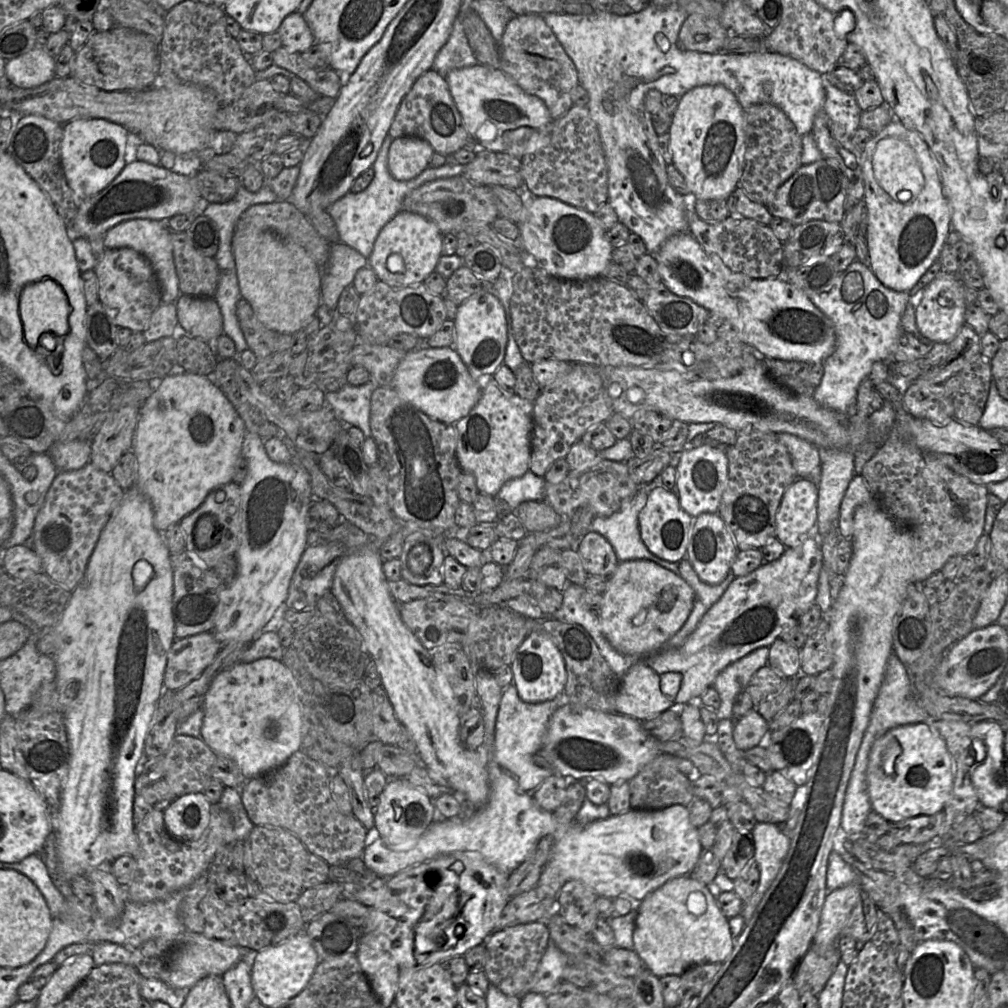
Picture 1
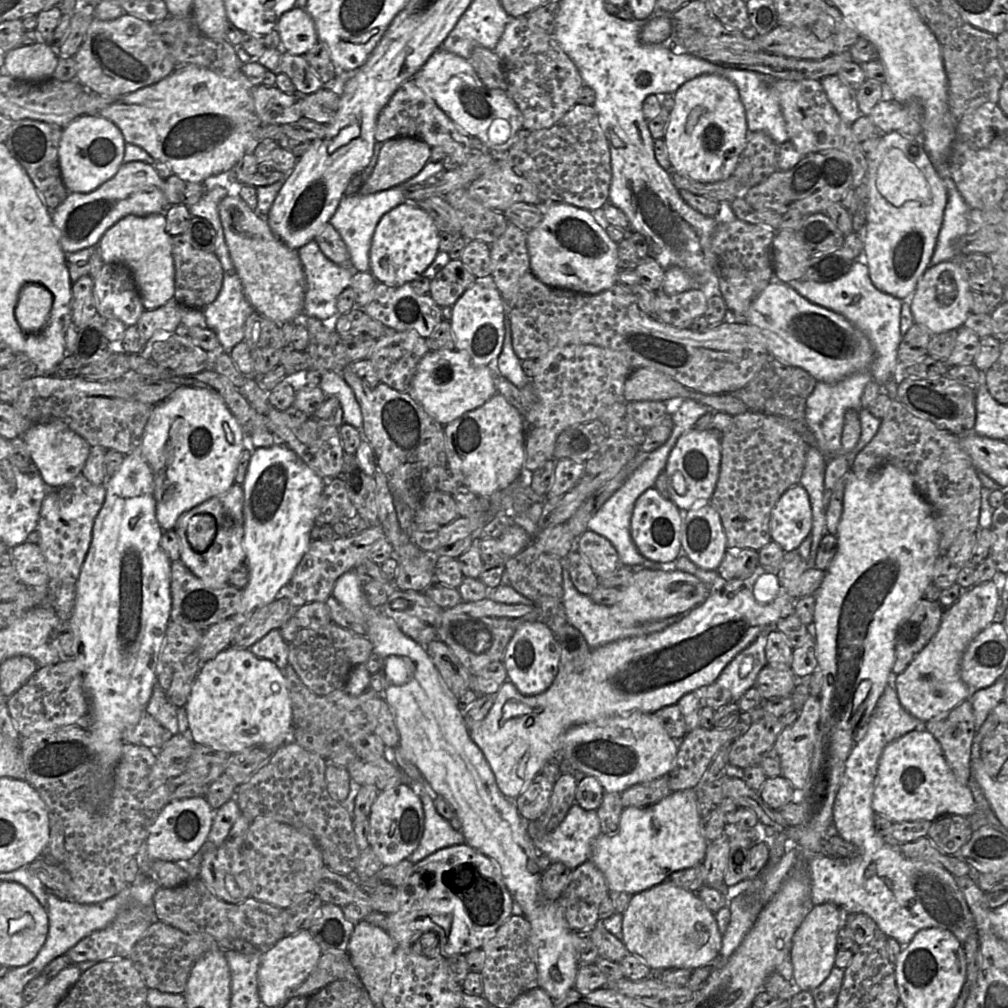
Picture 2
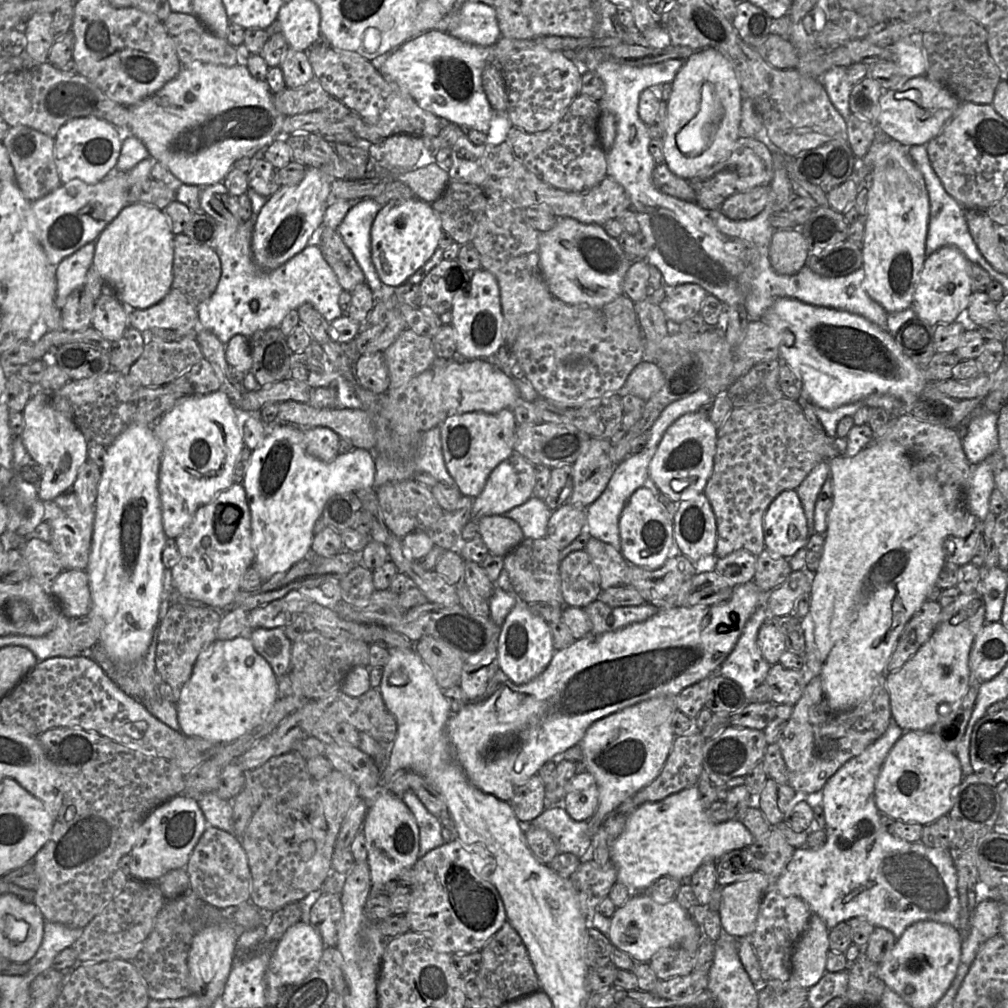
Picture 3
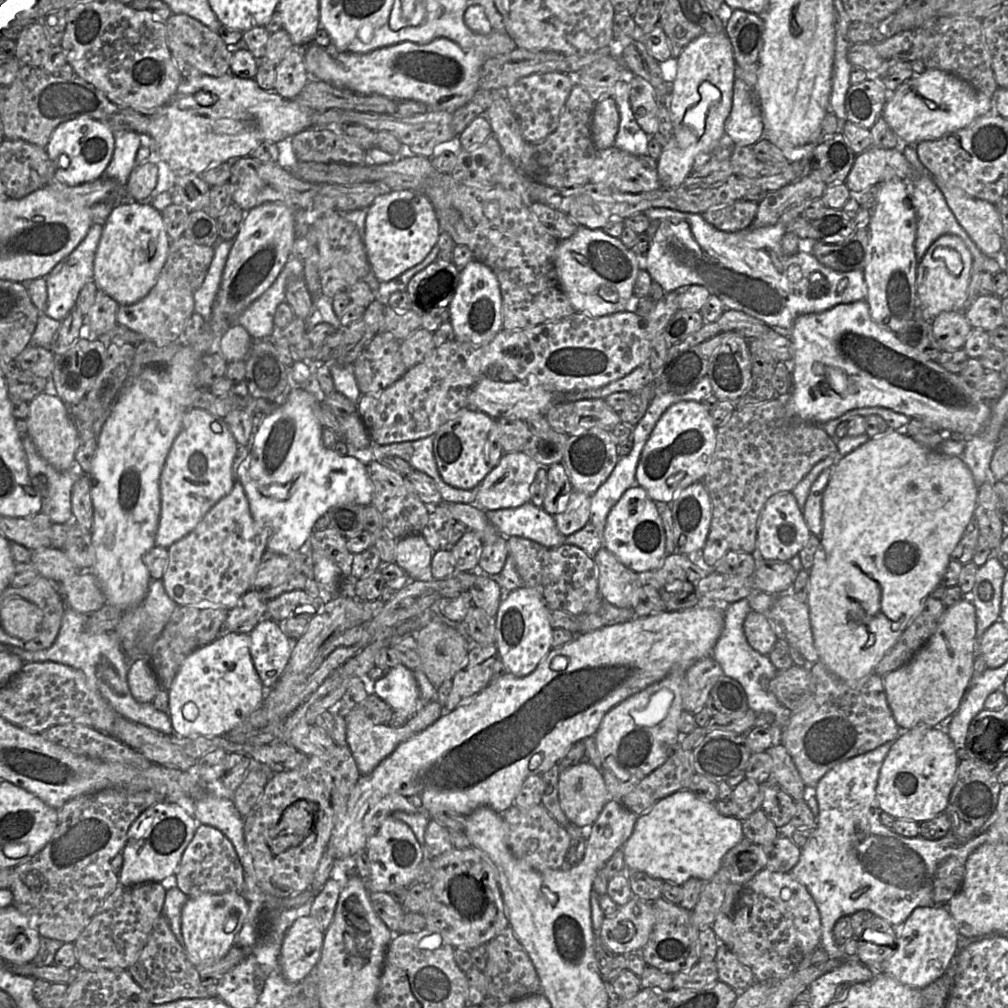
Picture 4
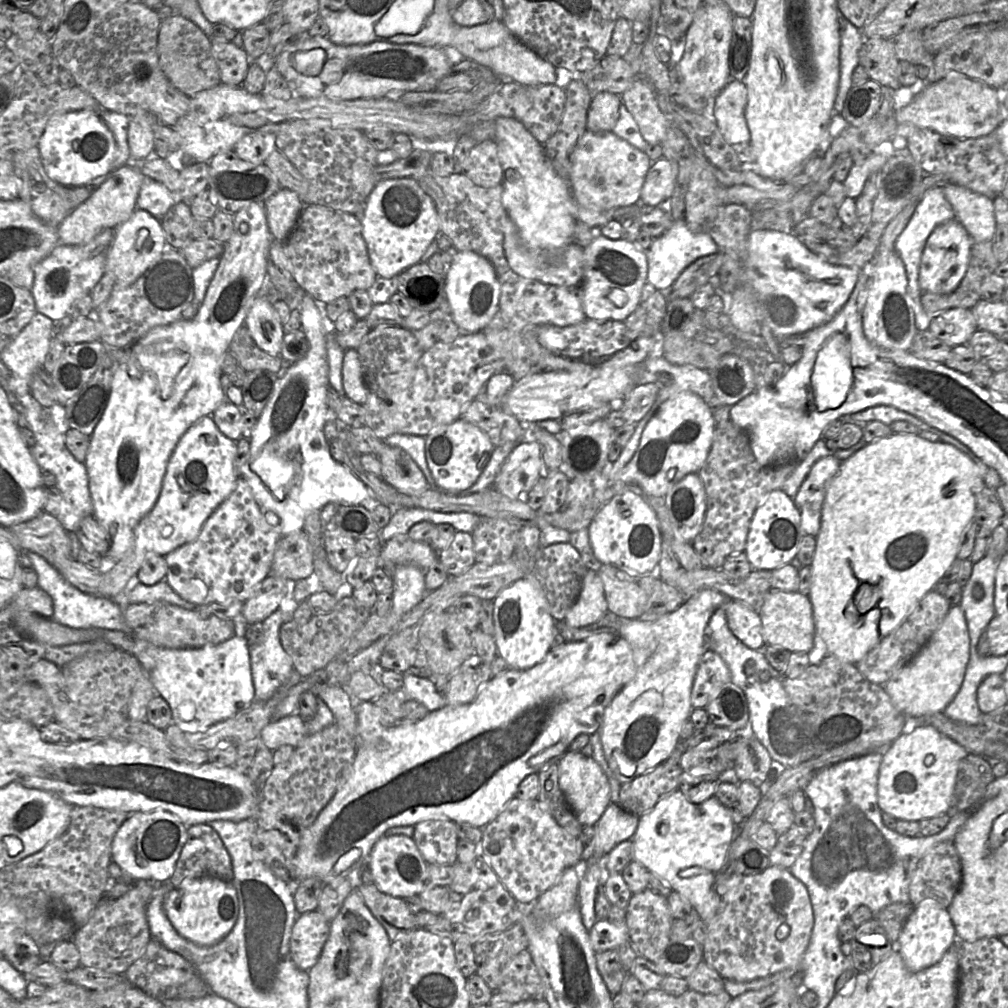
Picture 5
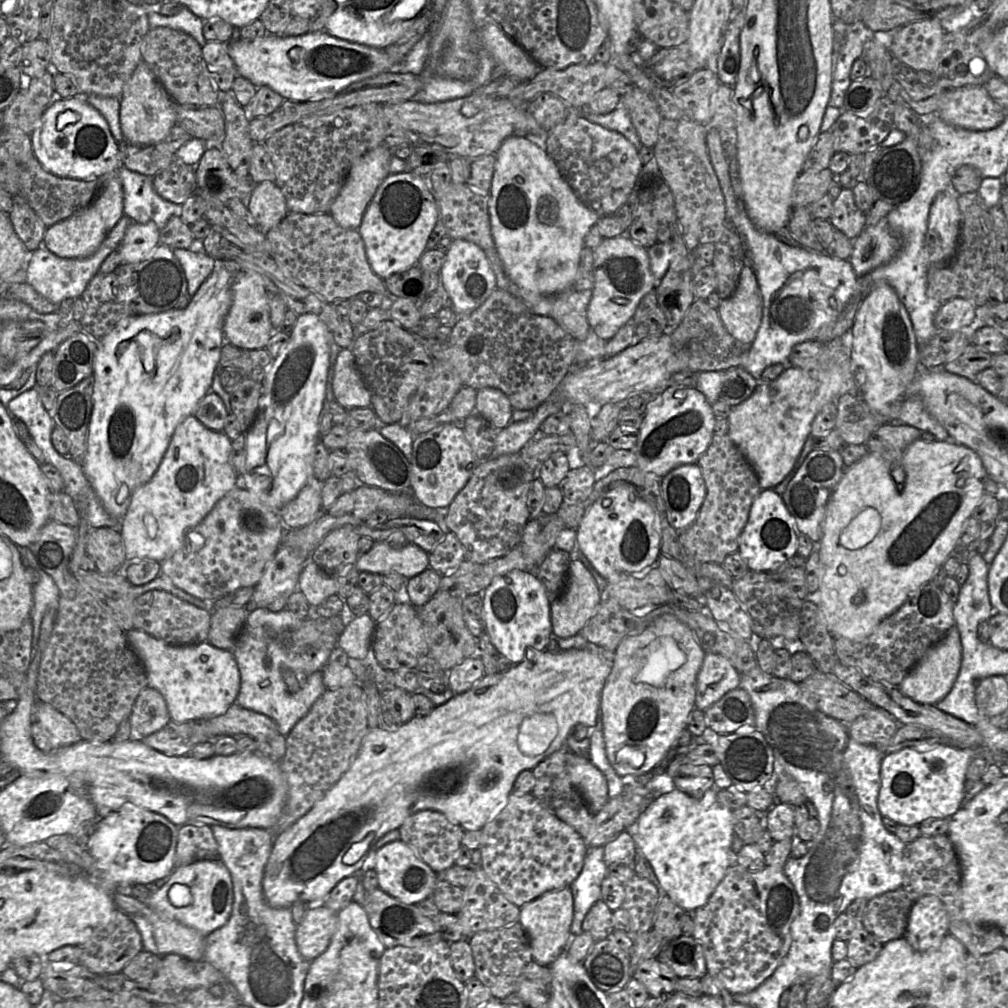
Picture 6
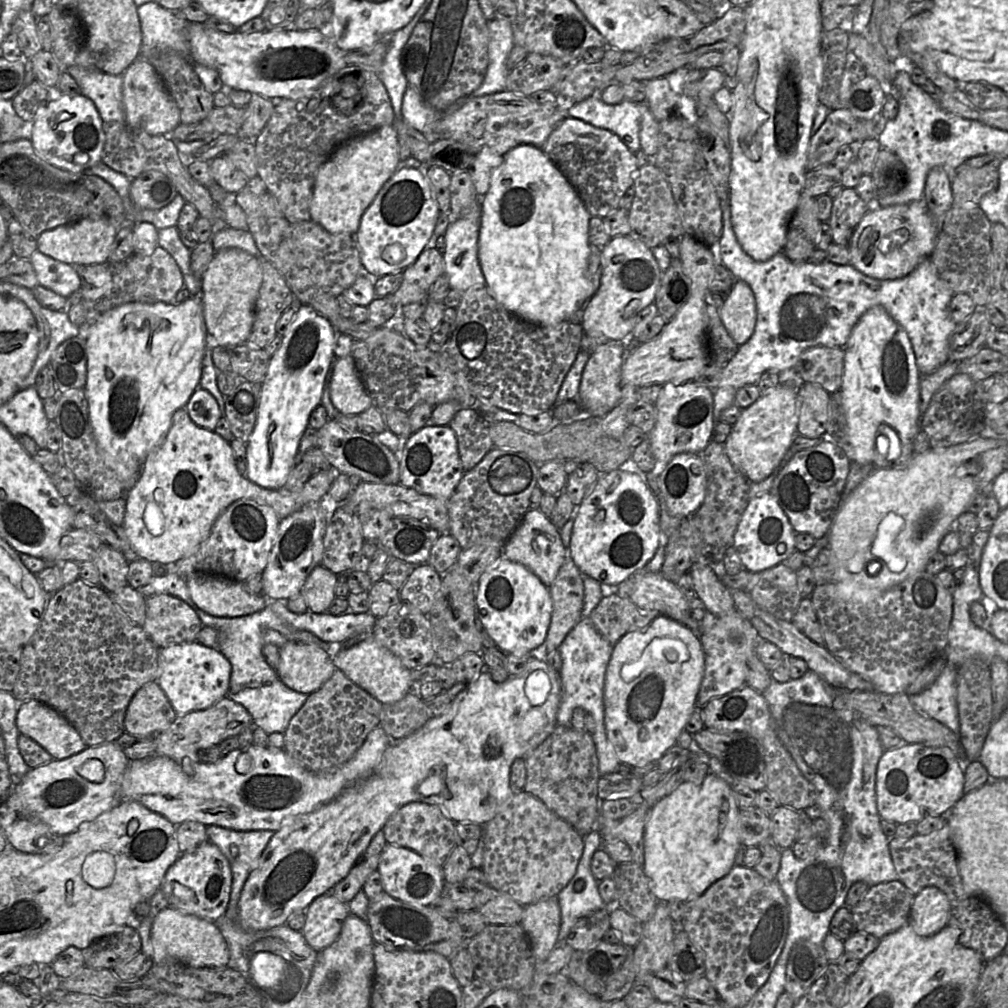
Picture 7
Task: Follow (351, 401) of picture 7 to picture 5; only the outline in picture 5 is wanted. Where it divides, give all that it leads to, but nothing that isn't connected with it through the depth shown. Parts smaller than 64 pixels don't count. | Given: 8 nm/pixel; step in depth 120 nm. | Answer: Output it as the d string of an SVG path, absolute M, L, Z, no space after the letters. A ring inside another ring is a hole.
M348 349L344 353L342 383L345 397L360 405L366 402L369 391L364 382L362 367L356 349Z

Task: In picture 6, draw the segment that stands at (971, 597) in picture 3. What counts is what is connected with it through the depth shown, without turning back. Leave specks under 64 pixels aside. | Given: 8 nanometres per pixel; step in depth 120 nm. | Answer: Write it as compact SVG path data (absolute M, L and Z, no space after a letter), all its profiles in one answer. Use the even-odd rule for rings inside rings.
M954 624L947 634L931 646L898 685L901 692L916 702L936 704L945 698L957 679L962 663L962 643L959 629Z

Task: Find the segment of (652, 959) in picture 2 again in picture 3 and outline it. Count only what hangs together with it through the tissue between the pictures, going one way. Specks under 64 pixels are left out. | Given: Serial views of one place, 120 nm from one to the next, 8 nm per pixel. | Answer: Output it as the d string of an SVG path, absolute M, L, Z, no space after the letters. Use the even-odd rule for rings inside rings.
M633 892L622 906L616 908L611 917L608 938L636 962L649 962L660 949L679 944L684 937L696 937L699 929L688 911L675 900L659 904L644 892Z

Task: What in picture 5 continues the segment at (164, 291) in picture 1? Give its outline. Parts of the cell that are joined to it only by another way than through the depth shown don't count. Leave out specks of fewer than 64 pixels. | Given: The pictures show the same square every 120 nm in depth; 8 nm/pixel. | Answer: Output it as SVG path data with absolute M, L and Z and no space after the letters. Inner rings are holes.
M136 208L130 218L116 229L107 253L105 271L114 275L118 287L127 287L161 257L165 248L166 240L161 222L149 212Z

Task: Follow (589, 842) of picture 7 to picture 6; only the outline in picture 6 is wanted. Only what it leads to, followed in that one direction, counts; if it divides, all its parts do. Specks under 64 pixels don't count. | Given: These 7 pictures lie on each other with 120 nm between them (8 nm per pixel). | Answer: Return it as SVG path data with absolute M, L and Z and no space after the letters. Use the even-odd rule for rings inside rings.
M588 847L583 867L570 884L573 894L573 919L571 935L582 933L582 922L595 902L601 899L601 884L607 875L604 847Z

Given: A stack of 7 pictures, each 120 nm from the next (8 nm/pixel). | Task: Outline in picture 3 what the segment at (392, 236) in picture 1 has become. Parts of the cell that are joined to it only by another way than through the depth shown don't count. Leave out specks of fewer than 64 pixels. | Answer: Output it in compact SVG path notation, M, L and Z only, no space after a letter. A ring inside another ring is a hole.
M417 197L391 200L381 207L373 220L371 259L381 282L397 287L422 267L439 247L441 221L430 203Z

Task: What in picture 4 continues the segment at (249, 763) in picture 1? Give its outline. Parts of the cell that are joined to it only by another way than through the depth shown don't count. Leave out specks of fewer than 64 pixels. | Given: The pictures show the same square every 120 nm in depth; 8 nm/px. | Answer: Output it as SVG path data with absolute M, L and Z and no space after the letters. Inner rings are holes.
M223 632L192 652L183 661L167 691L172 734L175 736L219 737L237 728L260 708L266 697L266 688L252 662L249 634ZM188 702L198 708L194 720L187 720L183 716L182 708Z

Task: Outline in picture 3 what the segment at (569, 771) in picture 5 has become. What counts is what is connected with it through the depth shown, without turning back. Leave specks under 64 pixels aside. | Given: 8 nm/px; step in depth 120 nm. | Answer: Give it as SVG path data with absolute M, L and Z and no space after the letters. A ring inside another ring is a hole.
M588 771L576 773L566 785L562 806L576 821L587 821L594 814L599 799L595 778Z

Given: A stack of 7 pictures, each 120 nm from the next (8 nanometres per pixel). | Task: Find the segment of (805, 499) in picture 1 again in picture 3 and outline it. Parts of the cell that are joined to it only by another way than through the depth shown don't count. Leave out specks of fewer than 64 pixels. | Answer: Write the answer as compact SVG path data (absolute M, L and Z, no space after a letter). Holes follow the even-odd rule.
M782 491L768 506L763 518L765 549L786 559L808 542L807 519L797 491Z

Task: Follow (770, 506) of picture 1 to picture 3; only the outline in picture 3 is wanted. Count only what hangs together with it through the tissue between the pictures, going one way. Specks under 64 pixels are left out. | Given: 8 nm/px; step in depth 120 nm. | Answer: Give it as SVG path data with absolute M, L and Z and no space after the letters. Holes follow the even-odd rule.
M782 398L764 407L733 408L717 430L713 471L704 489L717 523L715 552L709 560L722 558L736 550L746 550L758 556L765 549L764 514L774 498L782 491L796 490L815 466L839 455L835 438L828 436L824 428L814 426L797 400Z

